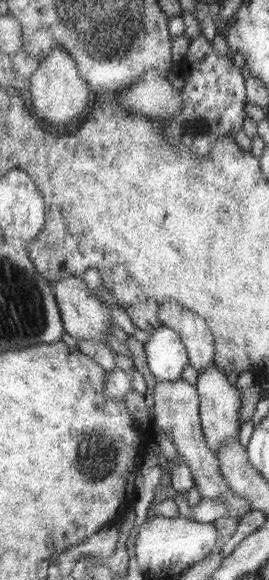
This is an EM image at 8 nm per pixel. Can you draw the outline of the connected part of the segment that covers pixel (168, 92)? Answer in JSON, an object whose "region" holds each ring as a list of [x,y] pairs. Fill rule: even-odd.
{"region":[[[157,69],[147,71],[138,83],[116,94],[121,106],[152,119],[176,117],[183,110],[181,91]]]}

